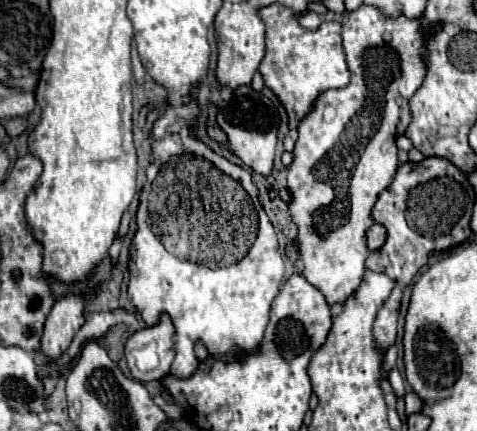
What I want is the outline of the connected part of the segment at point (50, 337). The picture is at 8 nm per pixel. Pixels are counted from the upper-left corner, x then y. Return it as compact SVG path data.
M65 295L61 297L47 321L45 321L45 333L41 337L41 353L47 361L57 359L73 341L73 335L83 327L85 323L85 295Z

